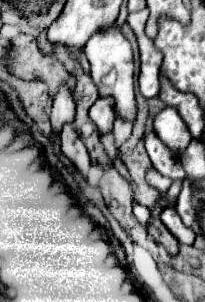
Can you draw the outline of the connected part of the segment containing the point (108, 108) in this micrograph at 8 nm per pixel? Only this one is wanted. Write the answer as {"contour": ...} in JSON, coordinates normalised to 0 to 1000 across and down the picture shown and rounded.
{"contour":[[[488,321],[449,361],[439,361],[439,394],[468,407],[468,421],[488,427],[488,440],[527,440],[546,434],[546,407],[556,407],[556,354],[546,354],[546,328],[507,328]]]}

